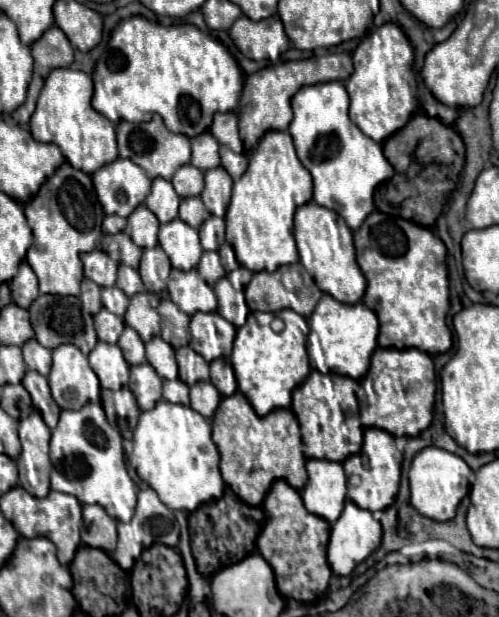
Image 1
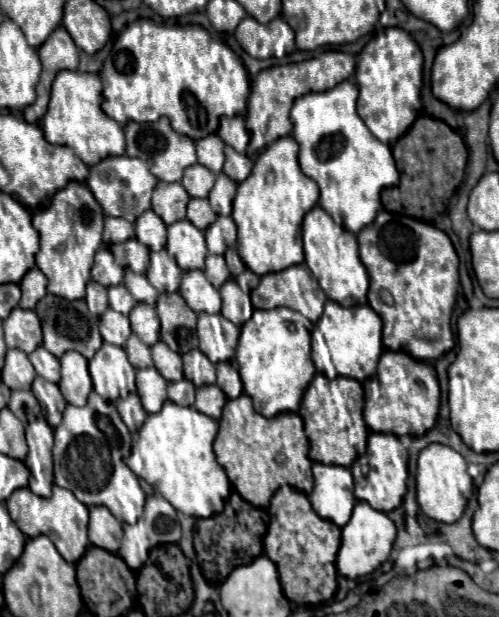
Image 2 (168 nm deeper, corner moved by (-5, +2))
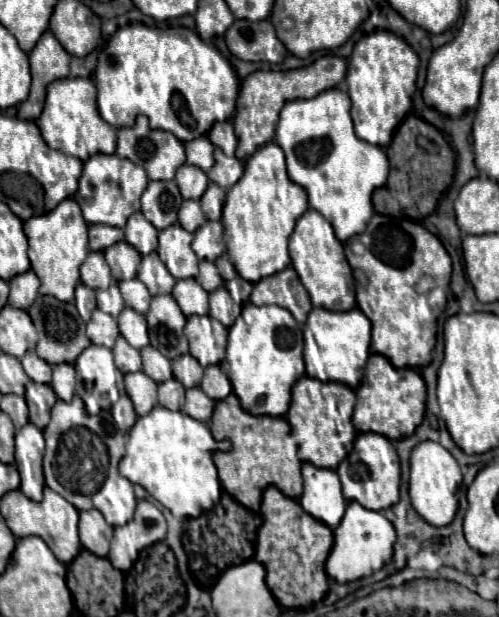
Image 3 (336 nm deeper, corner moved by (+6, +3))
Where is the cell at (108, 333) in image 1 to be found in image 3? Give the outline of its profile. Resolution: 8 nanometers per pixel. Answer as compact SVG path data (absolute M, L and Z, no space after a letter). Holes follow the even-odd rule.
M99 308L93 312L93 318L87 322L87 336L93 344L97 346L105 346L105 348L113 348L117 336L119 336L119 328L117 328L117 320L105 312L101 312Z

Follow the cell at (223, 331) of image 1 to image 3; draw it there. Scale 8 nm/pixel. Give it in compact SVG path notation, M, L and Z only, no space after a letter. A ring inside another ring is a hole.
M189 316L185 325L189 352L205 368L219 364L226 353L228 331L220 322L209 316Z

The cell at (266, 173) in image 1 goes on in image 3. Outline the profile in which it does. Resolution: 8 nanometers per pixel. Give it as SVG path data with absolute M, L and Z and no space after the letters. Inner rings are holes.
M267 142L253 156L249 156L249 160L245 162L243 178L233 188L227 190L227 200L225 200L225 208L223 208L225 218L221 218L221 222L225 220L223 226L225 226L227 254L233 260L233 266L237 268L237 272L245 280L257 282L257 280L261 280L265 276L271 276L273 272L279 272L281 268L285 268L291 262L289 250L287 250L287 242L289 242L289 236L293 232L293 226L295 226L297 218L307 208L309 208L307 192L299 184L289 180L287 168L285 168L285 154L283 154L279 144Z

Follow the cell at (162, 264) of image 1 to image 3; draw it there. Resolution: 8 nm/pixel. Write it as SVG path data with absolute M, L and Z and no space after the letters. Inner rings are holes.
M151 252L149 256L141 258L141 266L139 266L137 278L149 288L151 296L171 294L173 284L175 284L175 278L169 274L165 264L161 264L157 252Z

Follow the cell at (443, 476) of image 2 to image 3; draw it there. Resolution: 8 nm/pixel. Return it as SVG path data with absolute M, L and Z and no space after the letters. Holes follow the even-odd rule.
M425 440L419 442L410 456L409 496L412 507L431 526L447 526L457 512L455 492L461 486L461 470L457 460L441 448L441 444Z

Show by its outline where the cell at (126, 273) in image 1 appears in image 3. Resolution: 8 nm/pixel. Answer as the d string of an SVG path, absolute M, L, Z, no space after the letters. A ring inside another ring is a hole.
M137 278L133 280L121 280L119 282L119 290L121 290L121 296L125 300L125 304L141 314L145 314L149 310L149 300L151 300L151 294L149 290L145 288L145 284Z

